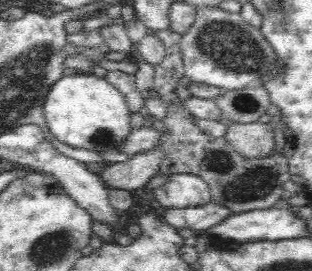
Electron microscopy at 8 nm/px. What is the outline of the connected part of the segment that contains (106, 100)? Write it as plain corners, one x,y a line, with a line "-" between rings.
66,73
60,80
57,80
46,93
43,111
48,132
58,142
62,142
62,144
66,144
70,148
98,150
100,155
111,150
116,150
117,146
124,142
124,139
132,130
130,126
130,115
132,112
128,110
122,94
106,79
89,73

